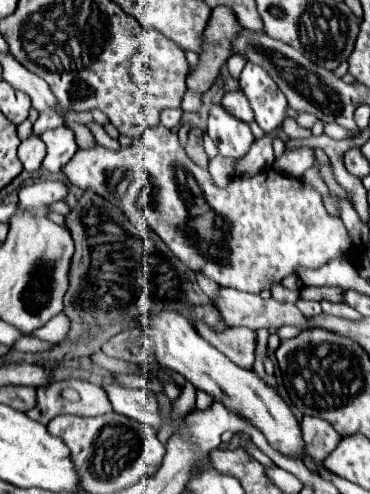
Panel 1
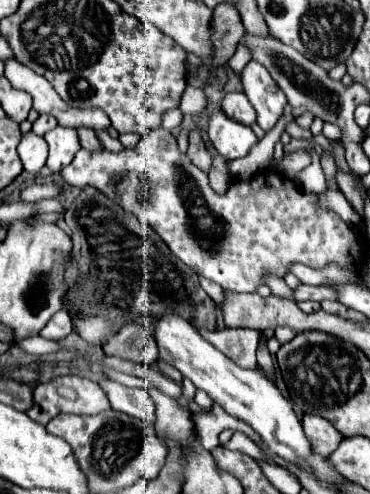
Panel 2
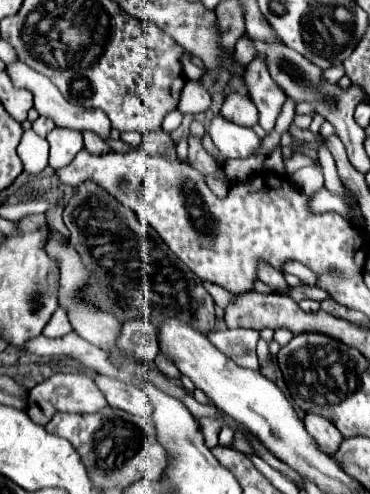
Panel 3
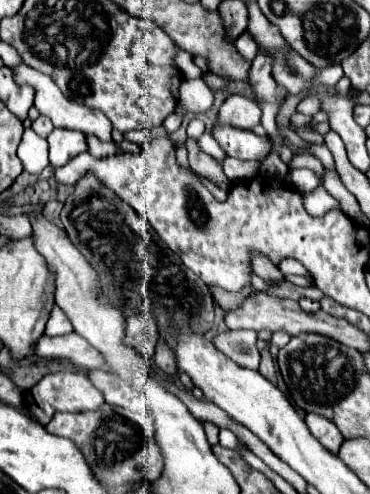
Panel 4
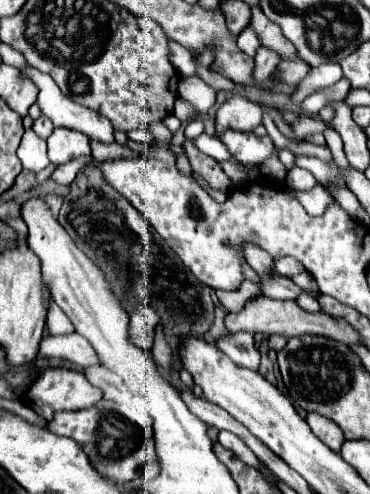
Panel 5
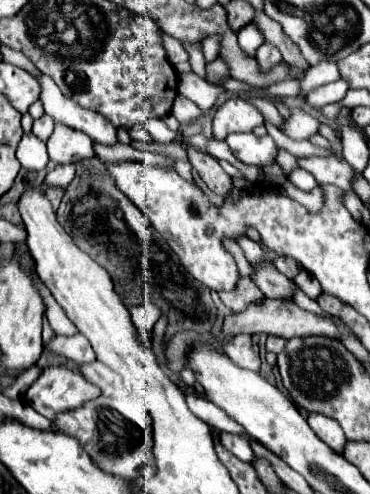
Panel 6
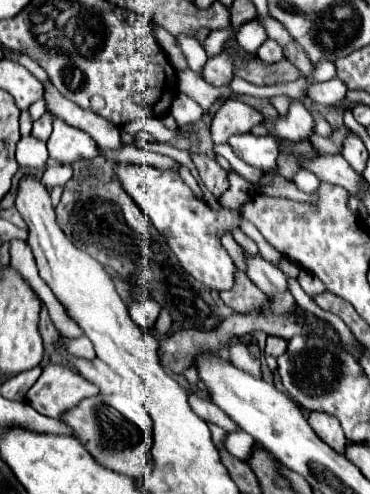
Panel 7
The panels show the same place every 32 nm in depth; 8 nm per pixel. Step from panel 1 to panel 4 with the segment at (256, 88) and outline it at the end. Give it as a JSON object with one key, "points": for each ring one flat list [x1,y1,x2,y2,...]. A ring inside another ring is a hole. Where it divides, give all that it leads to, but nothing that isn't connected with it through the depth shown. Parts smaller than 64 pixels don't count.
{"points":[[256,56,252,60,250,72,248,72,248,84,256,94,256,102,262,110,262,118,260,124,264,126,267,135,274,138,275,146,283,146,283,137,277,131,276,116,280,112,280,104,284,100,284,92,282,88,272,80,270,68,272,64,268,64,268,56]]}

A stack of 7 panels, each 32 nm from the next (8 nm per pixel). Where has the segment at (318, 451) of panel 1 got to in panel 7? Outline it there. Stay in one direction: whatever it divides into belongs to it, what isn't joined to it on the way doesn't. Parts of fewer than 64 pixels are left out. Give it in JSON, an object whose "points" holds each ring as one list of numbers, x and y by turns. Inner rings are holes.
{"points":[[312,412,308,418,308,424,312,426,312,430,318,434,318,438,322,438,332,450,344,454,344,448,348,444,340,424,336,418,328,416,328,414,320,414,320,412]]}

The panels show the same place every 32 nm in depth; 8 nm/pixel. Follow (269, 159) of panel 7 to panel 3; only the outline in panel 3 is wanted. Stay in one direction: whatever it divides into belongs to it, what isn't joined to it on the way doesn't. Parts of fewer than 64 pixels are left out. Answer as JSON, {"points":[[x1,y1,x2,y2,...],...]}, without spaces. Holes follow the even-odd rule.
{"points":[[216,114,208,130,212,142,220,150,222,158,248,158,260,146,260,138,252,128,238,126]]}

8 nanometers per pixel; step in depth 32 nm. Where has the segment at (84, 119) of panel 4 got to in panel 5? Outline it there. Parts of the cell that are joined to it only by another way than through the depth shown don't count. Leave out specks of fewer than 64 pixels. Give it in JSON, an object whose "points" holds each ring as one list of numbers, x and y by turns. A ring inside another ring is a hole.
{"points":[[20,68,20,72,24,78,36,84,38,88,36,104,40,106,42,114,54,122,54,126,64,126,70,130,84,132,86,136,106,144,114,142,114,136,112,136,114,128,106,116,100,116,100,112,80,106,70,98,66,98,48,74,42,74,34,68]]}

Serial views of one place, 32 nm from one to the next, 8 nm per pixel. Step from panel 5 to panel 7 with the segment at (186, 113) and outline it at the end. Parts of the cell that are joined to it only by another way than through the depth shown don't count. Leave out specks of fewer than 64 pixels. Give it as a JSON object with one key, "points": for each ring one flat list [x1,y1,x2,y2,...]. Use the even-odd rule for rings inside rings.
{"points":[[176,96,174,98,174,104,170,108,170,114,176,118,178,126,188,126,188,124,194,124,200,116,202,116,202,108,188,96]]}

